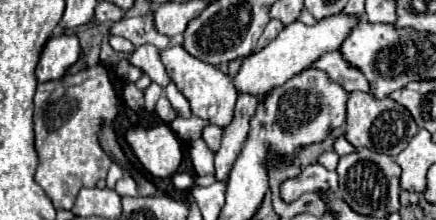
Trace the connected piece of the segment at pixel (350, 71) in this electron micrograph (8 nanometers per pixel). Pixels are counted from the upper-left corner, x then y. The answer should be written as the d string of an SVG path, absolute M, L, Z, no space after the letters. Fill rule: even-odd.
M339 51L327 53L327 57L321 57L319 61L315 61L313 67L323 69L333 81L343 85L349 93L353 93L353 91L371 93L371 87L369 87L369 81L365 79L365 75L357 67L349 65Z

